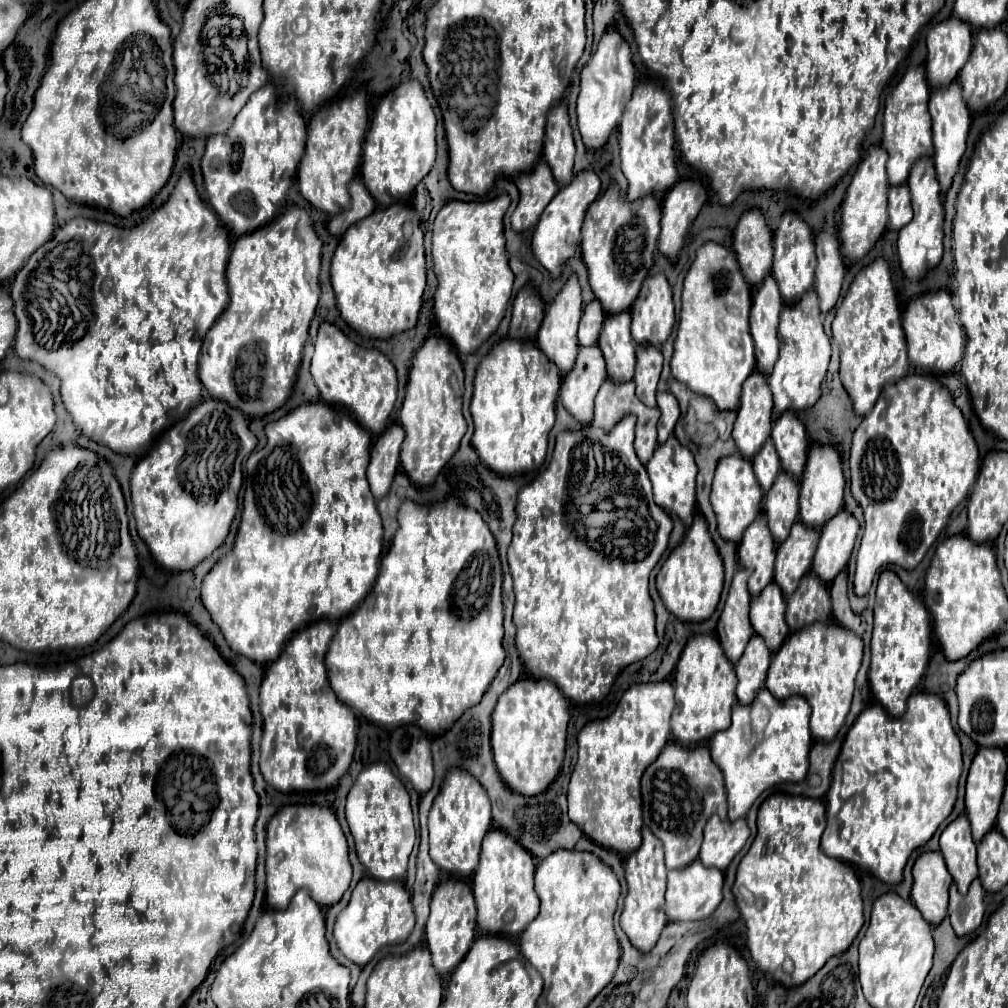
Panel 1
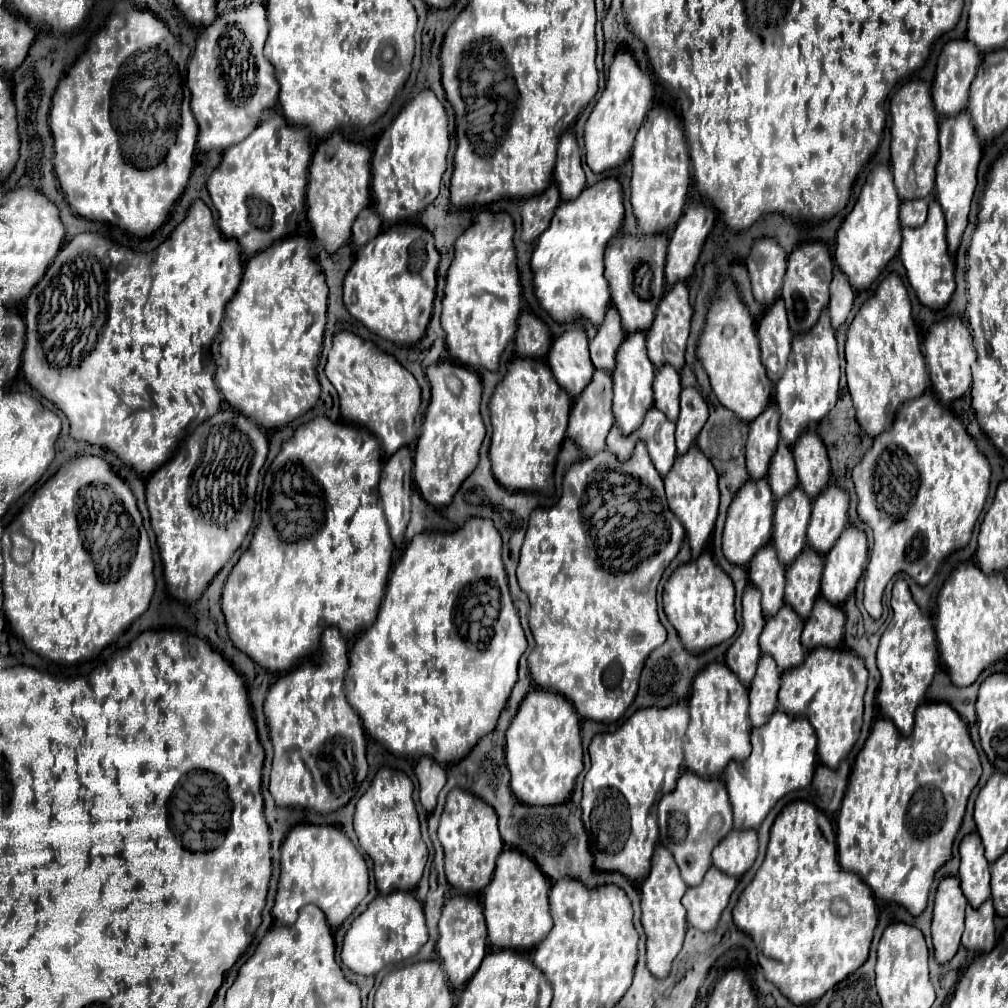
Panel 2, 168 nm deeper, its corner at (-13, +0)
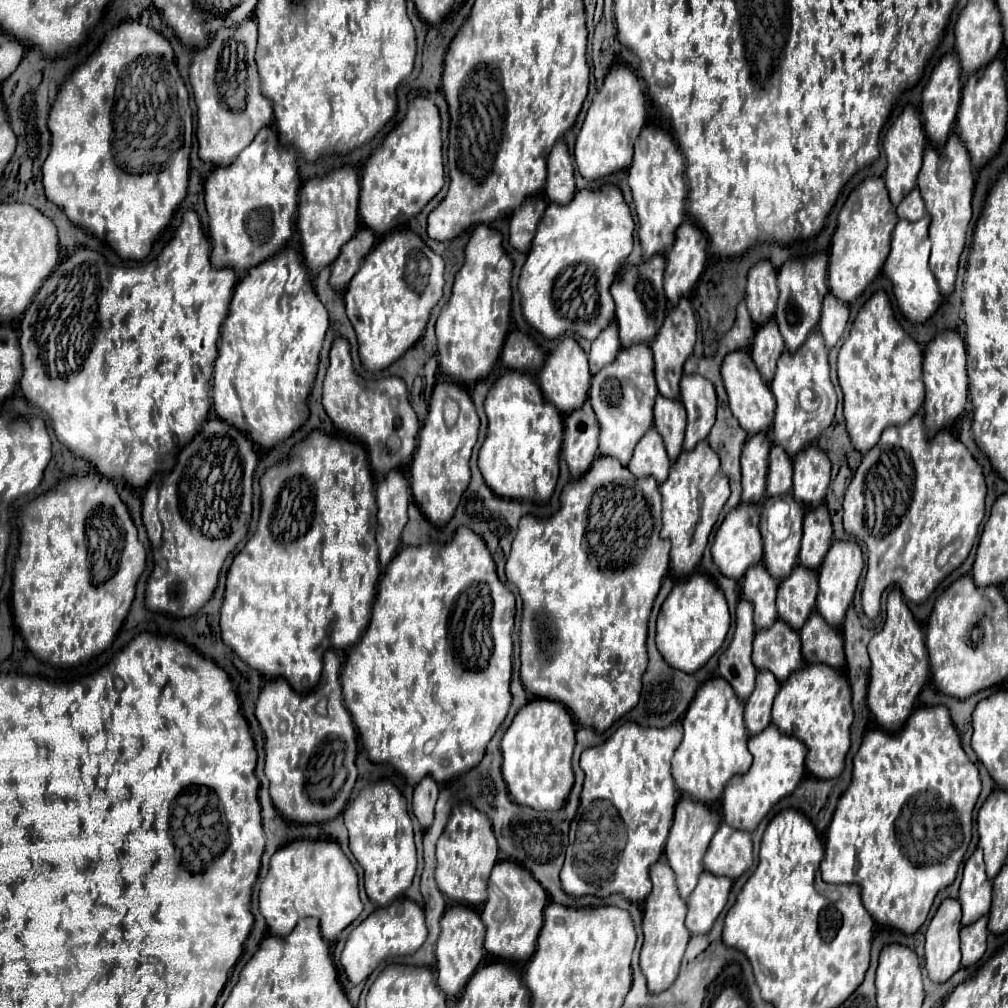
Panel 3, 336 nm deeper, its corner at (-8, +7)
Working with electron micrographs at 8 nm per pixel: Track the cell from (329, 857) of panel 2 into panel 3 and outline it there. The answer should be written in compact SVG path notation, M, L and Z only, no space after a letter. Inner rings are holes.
M298 839L278 849L270 859L270 871L260 887L260 913L268 923L270 935L286 937L300 919L318 917L322 937L336 941L340 931L362 913L358 891L358 873L338 841Z

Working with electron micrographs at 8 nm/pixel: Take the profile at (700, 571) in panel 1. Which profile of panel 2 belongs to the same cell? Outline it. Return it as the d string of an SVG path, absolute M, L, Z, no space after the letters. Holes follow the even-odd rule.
M703 552L699 560L679 566L667 580L663 592L663 608L667 620L677 630L677 636L689 654L703 654L735 634L737 622L733 600L735 588L731 584L731 578L715 564L709 552Z

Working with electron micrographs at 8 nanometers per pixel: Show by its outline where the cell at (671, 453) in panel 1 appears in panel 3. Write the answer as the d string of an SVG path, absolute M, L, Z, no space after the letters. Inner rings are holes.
M700 441L694 451L680 453L680 457L672 463L668 479L660 485L662 495L662 539L670 539L670 571L674 577L686 577L696 571L704 547L708 543L708 535L730 495L728 479L720 469L718 455L708 447L706 441Z

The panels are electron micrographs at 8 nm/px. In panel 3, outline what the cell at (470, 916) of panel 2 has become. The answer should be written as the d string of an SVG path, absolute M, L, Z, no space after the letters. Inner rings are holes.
M454 905L444 913L442 933L436 943L436 969L438 969L438 985L446 995L450 997L460 995L464 985L480 965L484 957L484 933L486 927L482 925L482 919L474 909L466 905Z

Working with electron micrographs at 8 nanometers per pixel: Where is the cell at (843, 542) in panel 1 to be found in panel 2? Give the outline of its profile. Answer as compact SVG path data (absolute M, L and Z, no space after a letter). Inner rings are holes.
M849 526L843 530L829 554L825 554L821 596L829 604L841 606L847 596L855 592L855 586L865 572L869 558L867 552L869 546L865 532Z

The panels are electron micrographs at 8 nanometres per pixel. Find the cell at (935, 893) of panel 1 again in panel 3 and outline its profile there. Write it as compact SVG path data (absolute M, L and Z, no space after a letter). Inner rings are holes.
M942 899L926 931L926 969L932 981L946 981L960 967L960 901Z

